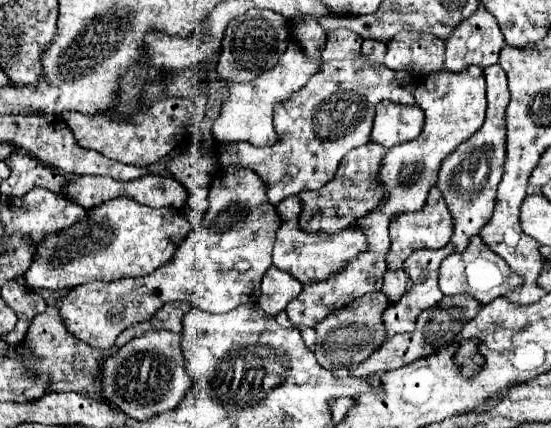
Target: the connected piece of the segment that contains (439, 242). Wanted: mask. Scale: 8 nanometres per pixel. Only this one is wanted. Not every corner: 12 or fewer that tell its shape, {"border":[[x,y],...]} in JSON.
{"border":[[431,188],[413,214],[389,224],[389,270],[415,250],[443,248],[453,236],[441,192]]}

